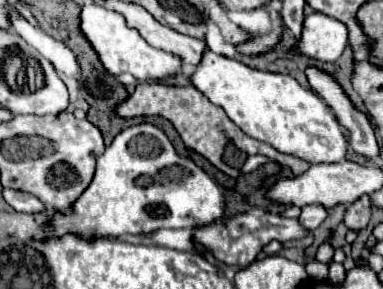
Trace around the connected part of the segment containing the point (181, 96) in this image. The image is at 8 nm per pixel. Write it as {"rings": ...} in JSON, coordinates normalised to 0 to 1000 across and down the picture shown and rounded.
{"rings":[[[373,284],[358,298],[358,311],[321,353],[305,367],[305,388],[311,401],[321,408],[352,408],[352,401],[426,401],[436,408],[457,450],[473,464],[478,491],[488,512],[520,526],[525,540],[535,540],[556,574],[567,574],[572,588],[582,588],[587,602],[619,616],[624,609],[624,588],[614,581],[598,581],[582,567],[582,512],[587,512],[587,491],[593,484],[608,484],[614,505],[634,526],[645,526],[650,540],[661,533],[687,533],[697,540],[702,554],[734,567],[734,574],[749,574],[765,609],[786,609],[802,581],[807,581],[807,561],[786,554],[786,547],[770,547],[770,540],[749,540],[749,533],[734,533],[723,519],[713,519],[702,498],[692,491],[676,491],[666,478],[650,478],[624,436],[614,436],[598,401],[582,388],[582,374],[551,360],[540,346],[535,325],[525,325],[514,304],[504,298],[488,298],[488,304],[467,304],[467,298],[436,298],[436,291],[410,291],[410,284]]]}

